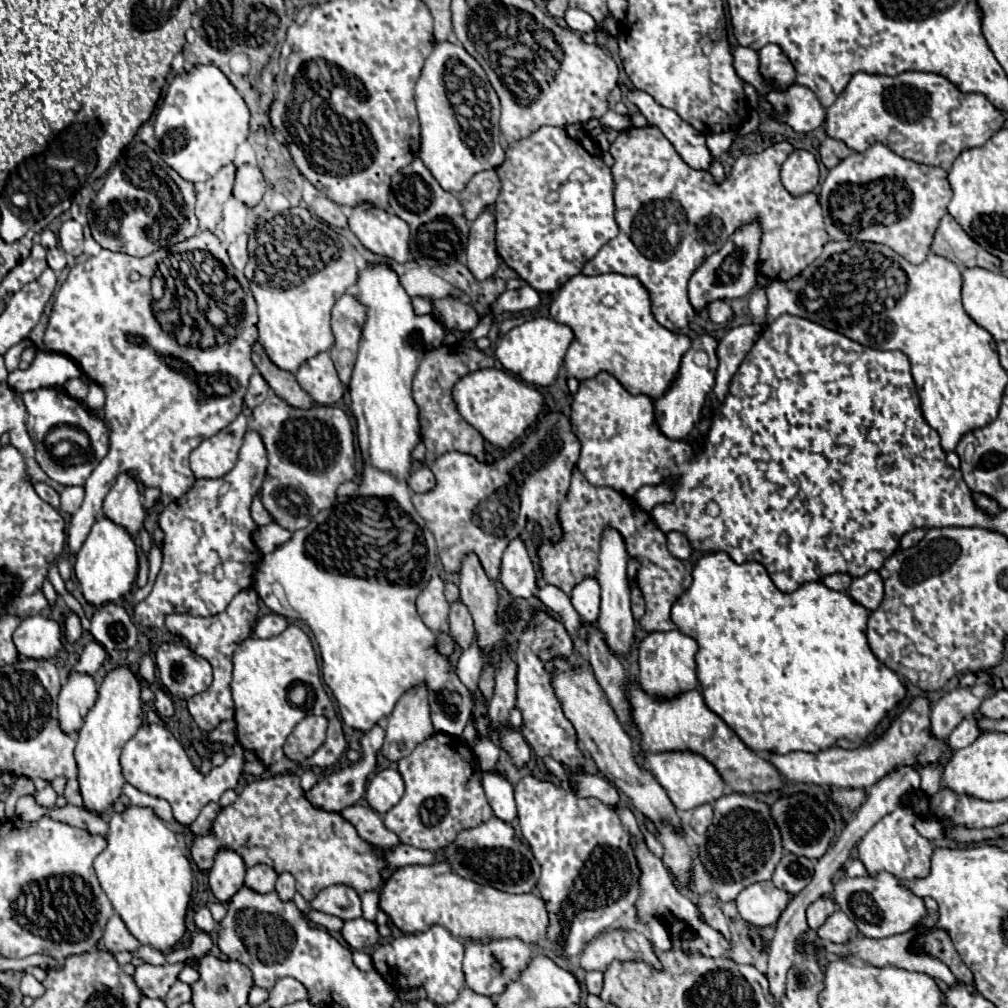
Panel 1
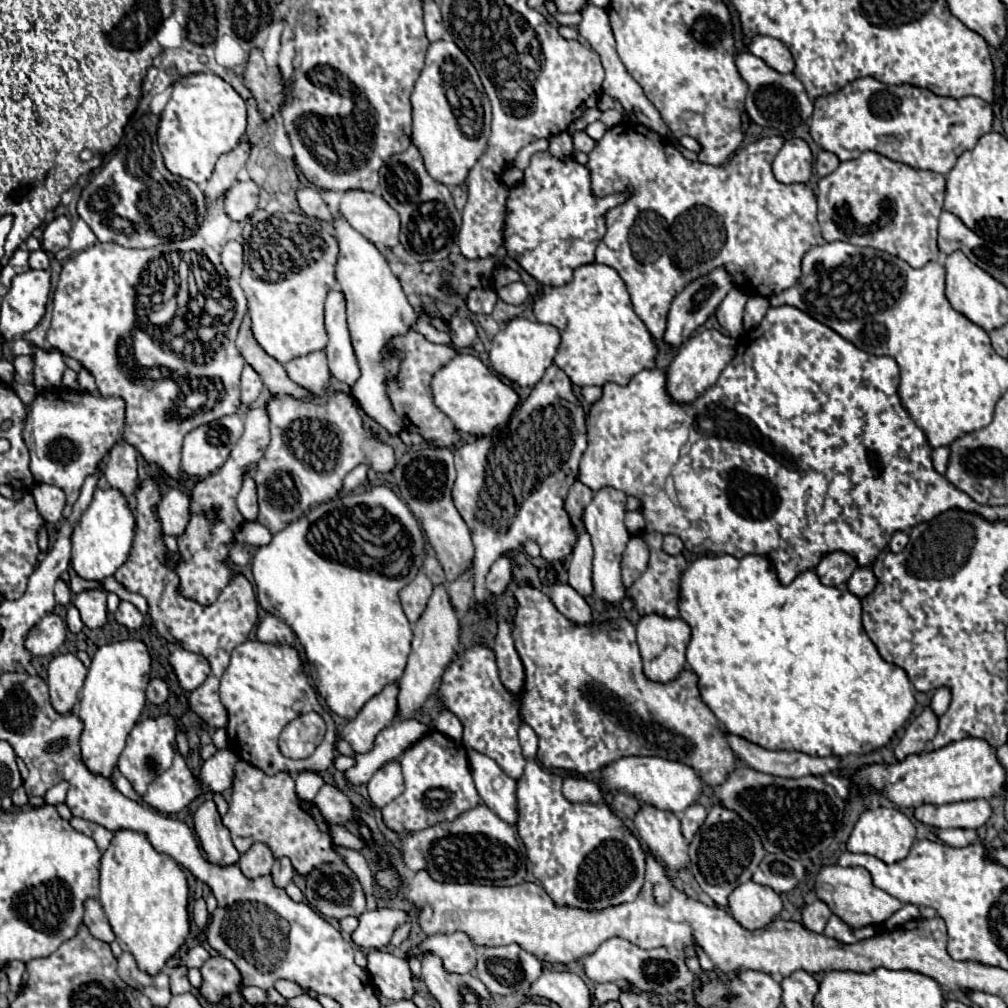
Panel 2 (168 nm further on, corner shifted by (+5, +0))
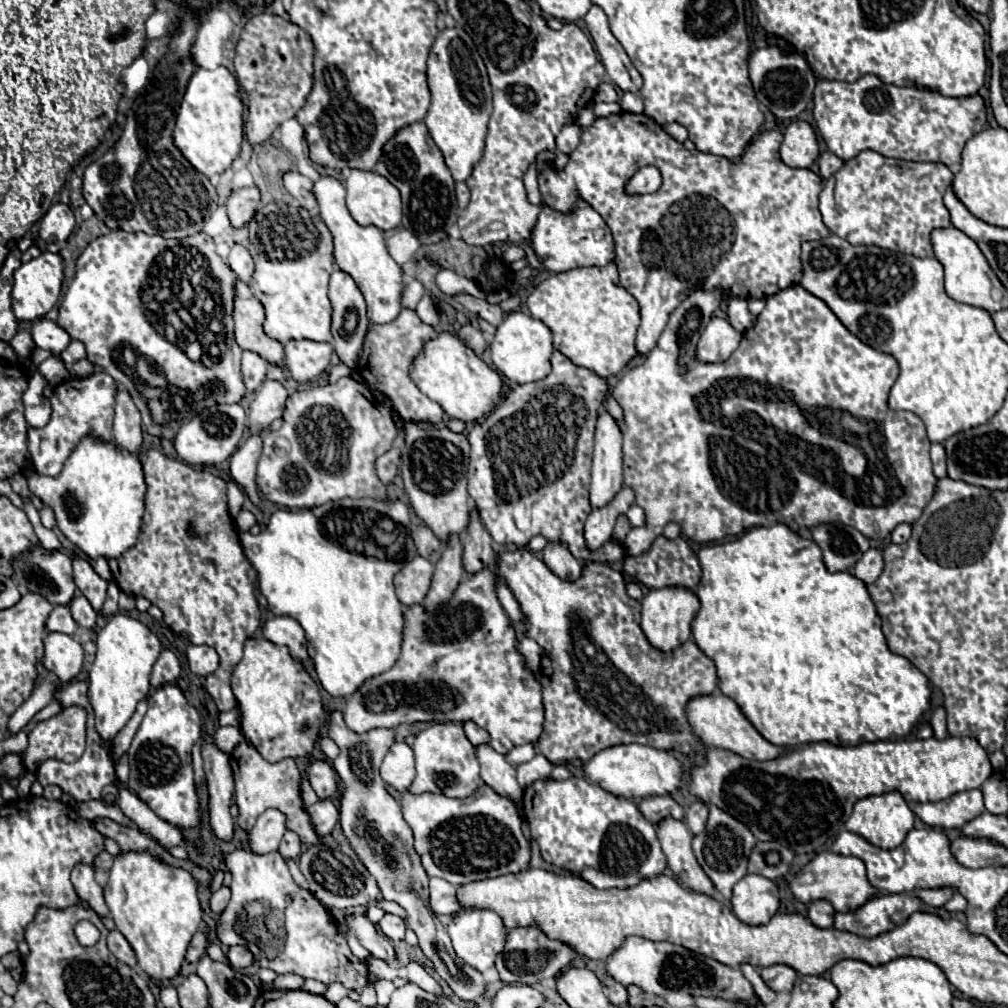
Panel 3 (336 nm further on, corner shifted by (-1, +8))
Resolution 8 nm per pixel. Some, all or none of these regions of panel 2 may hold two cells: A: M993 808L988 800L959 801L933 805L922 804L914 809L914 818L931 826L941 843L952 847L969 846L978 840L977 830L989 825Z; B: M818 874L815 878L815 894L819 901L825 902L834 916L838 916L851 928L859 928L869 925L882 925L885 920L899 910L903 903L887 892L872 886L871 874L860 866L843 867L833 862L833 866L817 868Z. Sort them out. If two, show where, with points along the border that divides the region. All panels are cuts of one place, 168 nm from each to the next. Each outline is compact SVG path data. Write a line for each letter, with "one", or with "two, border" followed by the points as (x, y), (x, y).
A: two, border (934, 829), (963, 827), (976, 830)
B: one

